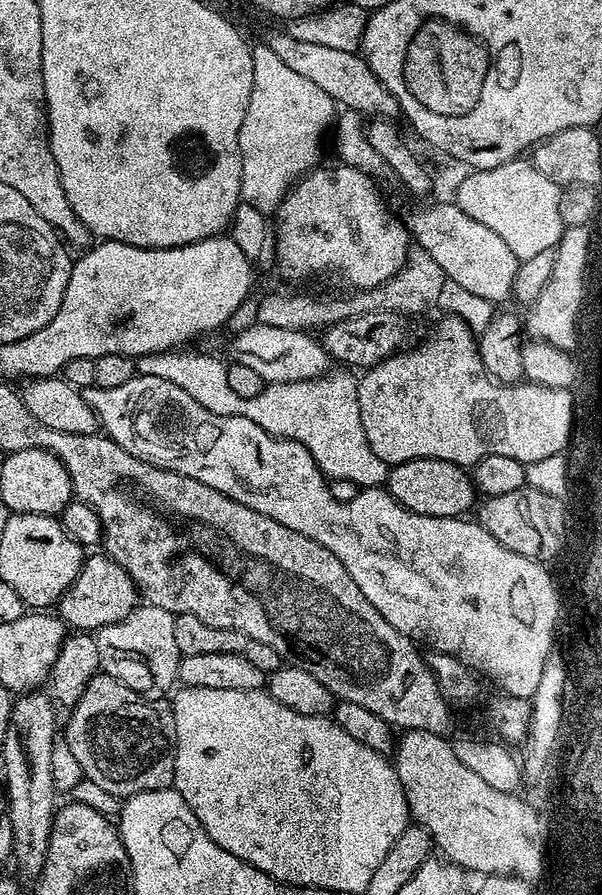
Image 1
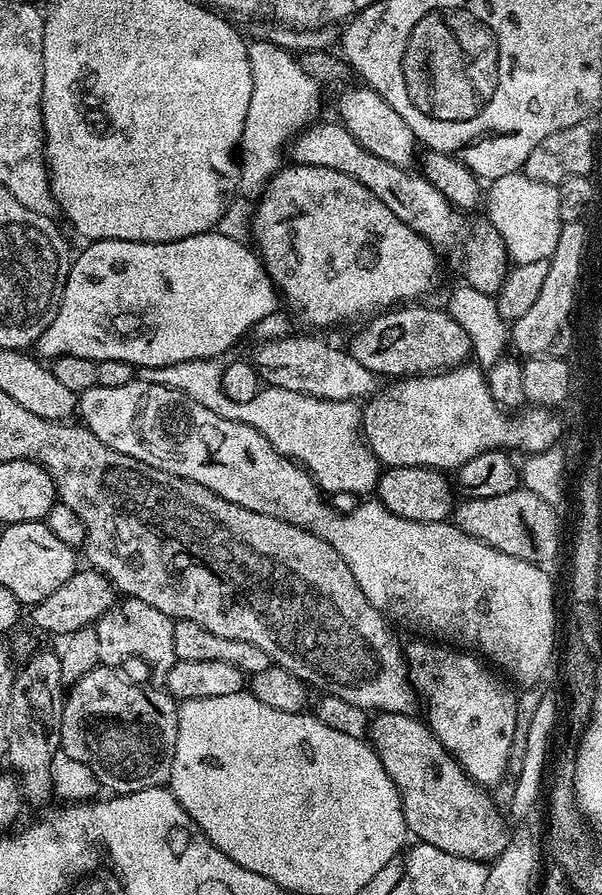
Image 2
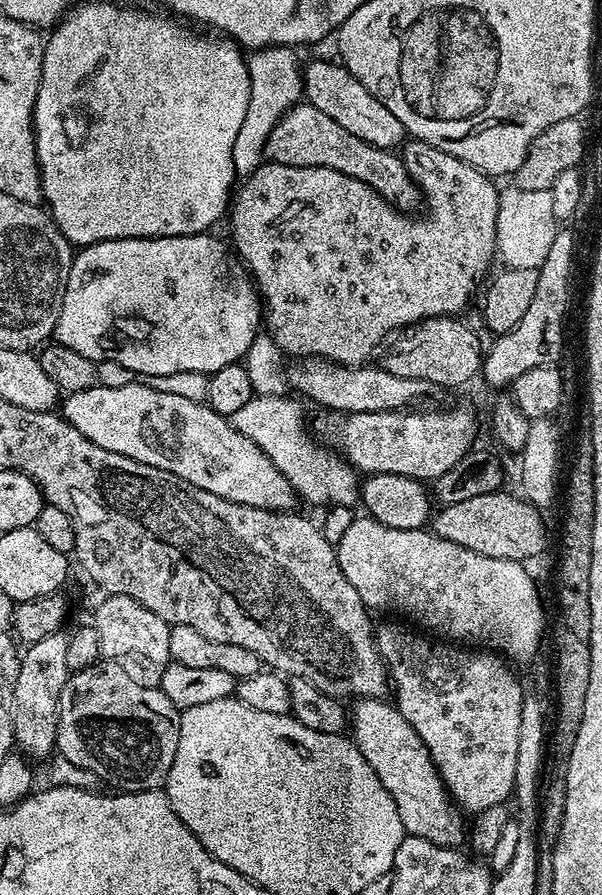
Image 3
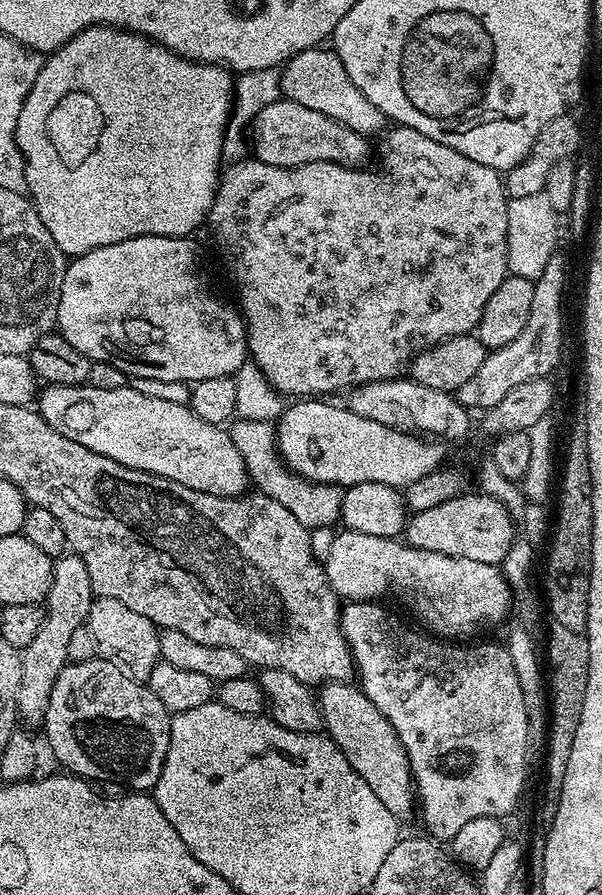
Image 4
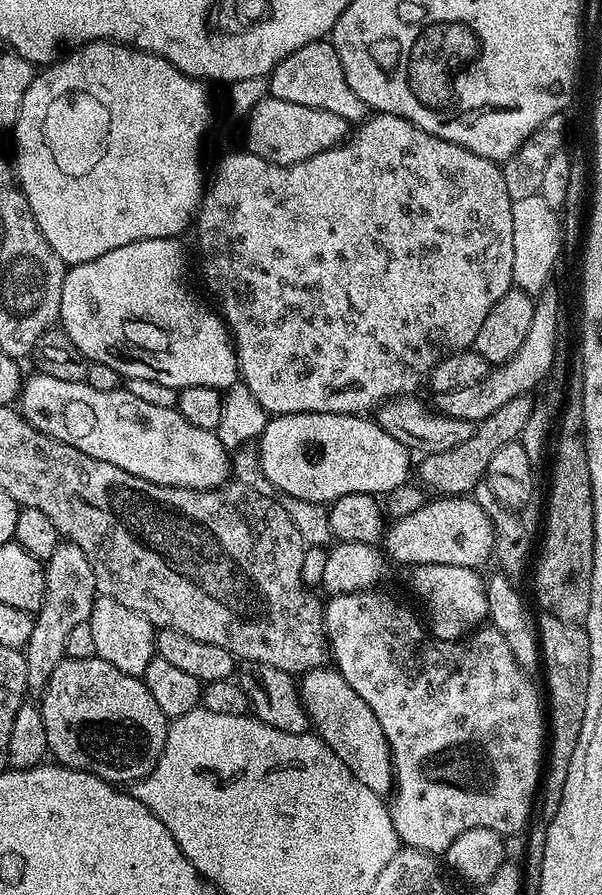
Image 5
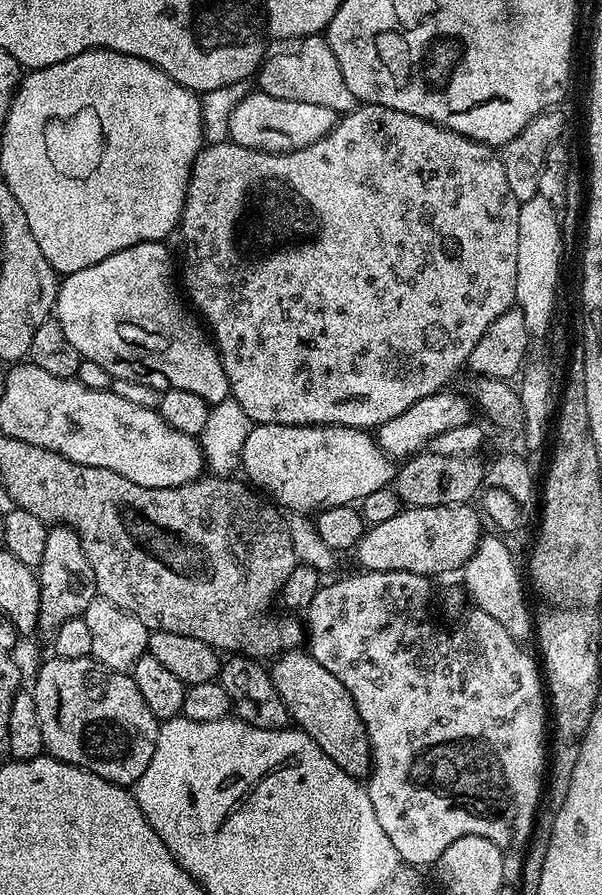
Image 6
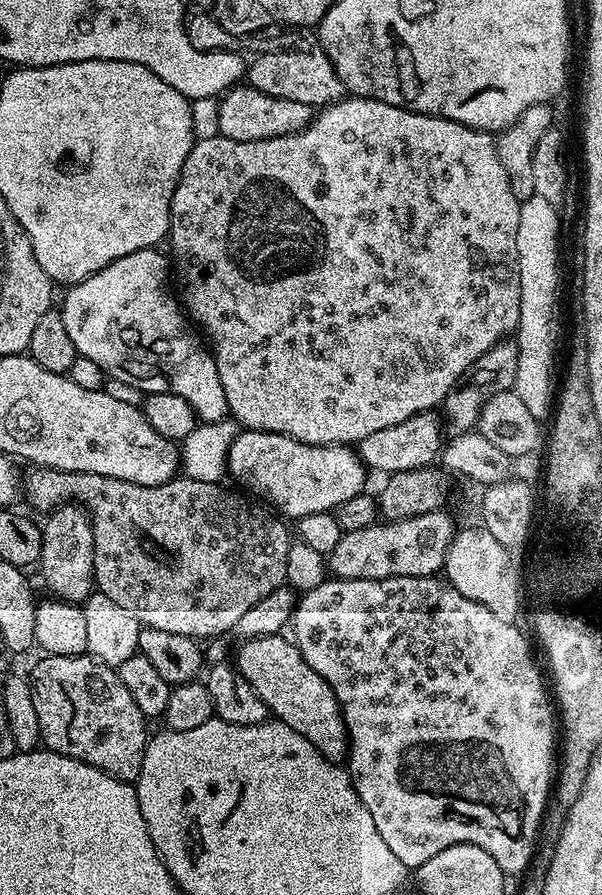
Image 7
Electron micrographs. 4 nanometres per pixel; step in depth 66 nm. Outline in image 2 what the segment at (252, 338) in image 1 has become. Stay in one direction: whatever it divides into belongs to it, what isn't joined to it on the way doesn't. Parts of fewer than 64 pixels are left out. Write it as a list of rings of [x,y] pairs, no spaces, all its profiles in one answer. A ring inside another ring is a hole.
[[[289,334],[278,337],[277,340],[270,340],[255,345],[256,353],[250,356],[251,363],[255,364],[256,372],[260,375],[265,385],[281,388],[282,390],[294,390],[298,394],[306,394],[323,400],[354,400],[357,402],[367,401],[376,395],[378,391],[378,377],[375,372],[366,370],[362,362],[355,360],[346,350],[340,352],[331,348],[324,340],[319,340],[319,335],[304,334],[308,336],[296,336]]]

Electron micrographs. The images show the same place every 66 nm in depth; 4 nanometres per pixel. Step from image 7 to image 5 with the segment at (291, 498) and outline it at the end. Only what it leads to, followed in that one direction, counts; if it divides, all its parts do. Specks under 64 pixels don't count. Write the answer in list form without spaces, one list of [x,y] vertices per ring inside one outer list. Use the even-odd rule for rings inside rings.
[[[303,412],[272,416],[258,438],[260,465],[266,478],[275,486],[277,493],[293,496],[306,502],[331,505],[332,501],[346,494],[383,494],[394,486],[409,483],[414,472],[413,453],[398,438],[386,434],[375,419],[367,415],[330,414],[329,412]]]

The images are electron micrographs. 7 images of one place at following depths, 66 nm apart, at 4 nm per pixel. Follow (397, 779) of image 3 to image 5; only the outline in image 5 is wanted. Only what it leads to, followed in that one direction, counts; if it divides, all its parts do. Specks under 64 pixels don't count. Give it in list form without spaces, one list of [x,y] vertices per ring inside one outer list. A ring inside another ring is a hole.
[[[321,666],[303,673],[298,680],[298,691],[315,735],[326,742],[342,762],[346,762],[346,770],[350,770],[362,786],[370,786],[370,790],[380,797],[387,797],[394,787],[392,751],[386,742],[386,734],[382,734],[382,726],[378,726],[378,718],[374,718],[374,710],[358,698],[342,674],[332,666]]]

